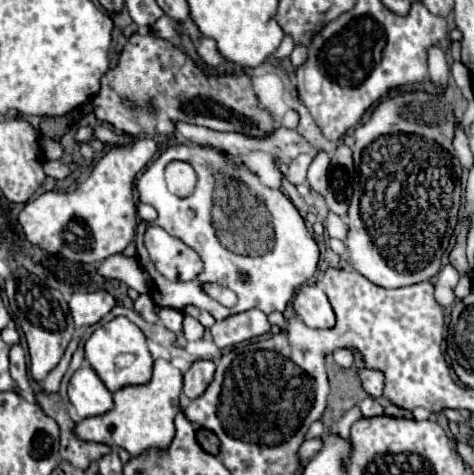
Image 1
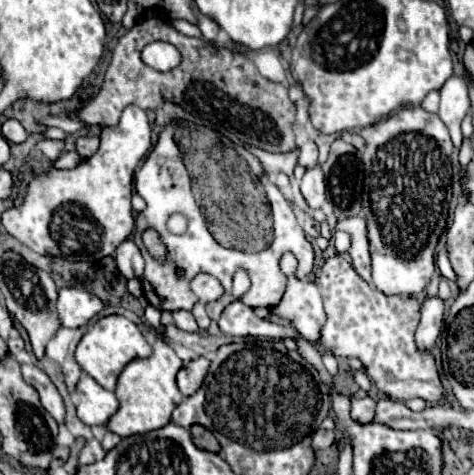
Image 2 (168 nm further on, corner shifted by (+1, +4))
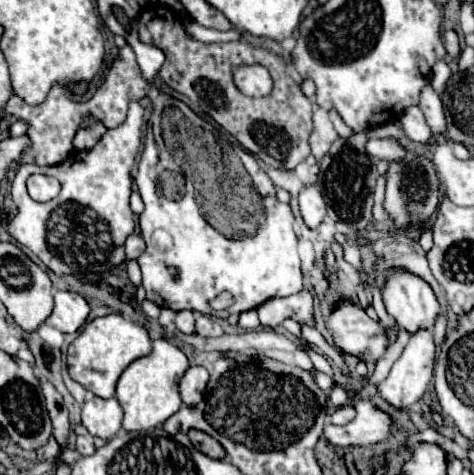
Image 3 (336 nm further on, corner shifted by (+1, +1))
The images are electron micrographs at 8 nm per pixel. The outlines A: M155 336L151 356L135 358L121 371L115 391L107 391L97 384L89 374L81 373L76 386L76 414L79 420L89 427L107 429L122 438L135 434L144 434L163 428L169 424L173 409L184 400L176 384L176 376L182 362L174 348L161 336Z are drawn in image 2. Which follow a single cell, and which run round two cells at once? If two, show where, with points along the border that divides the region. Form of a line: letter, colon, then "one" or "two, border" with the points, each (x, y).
A: two, border (114, 391), (113, 393), (119, 404), (106, 422), (105, 428)

